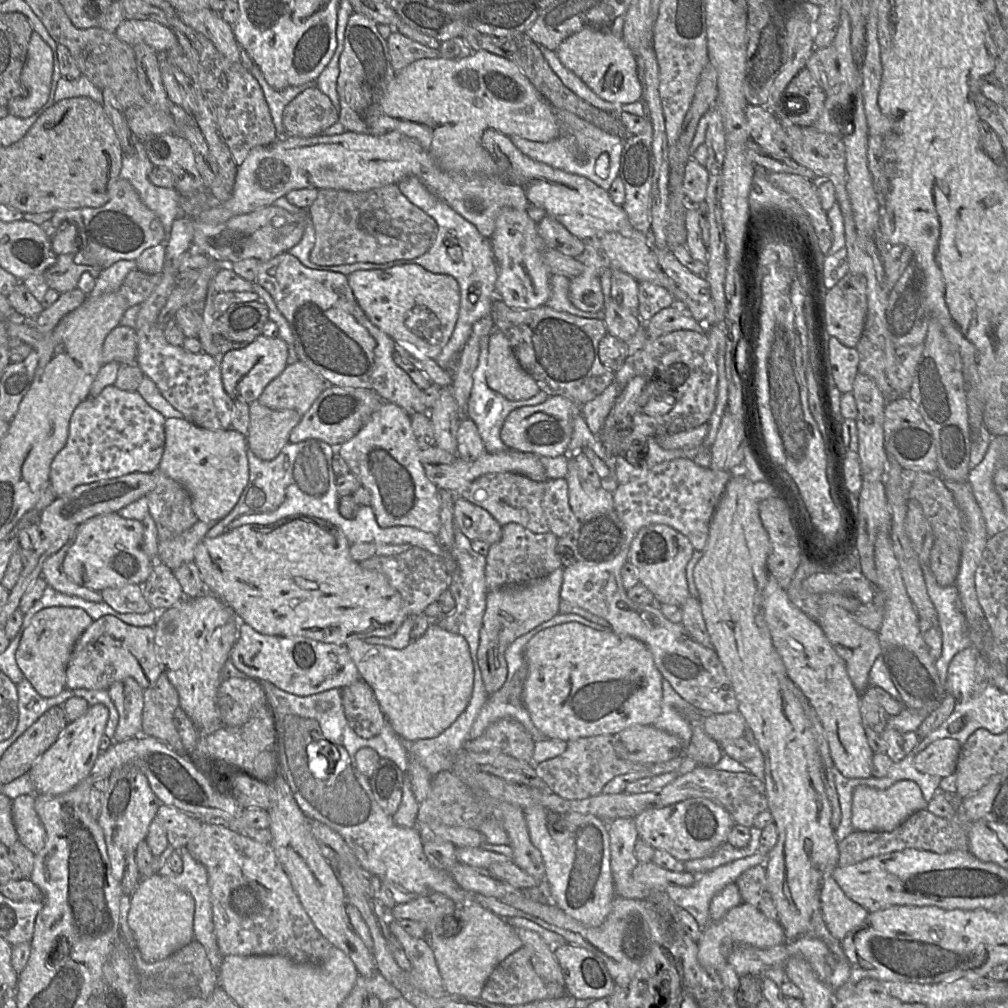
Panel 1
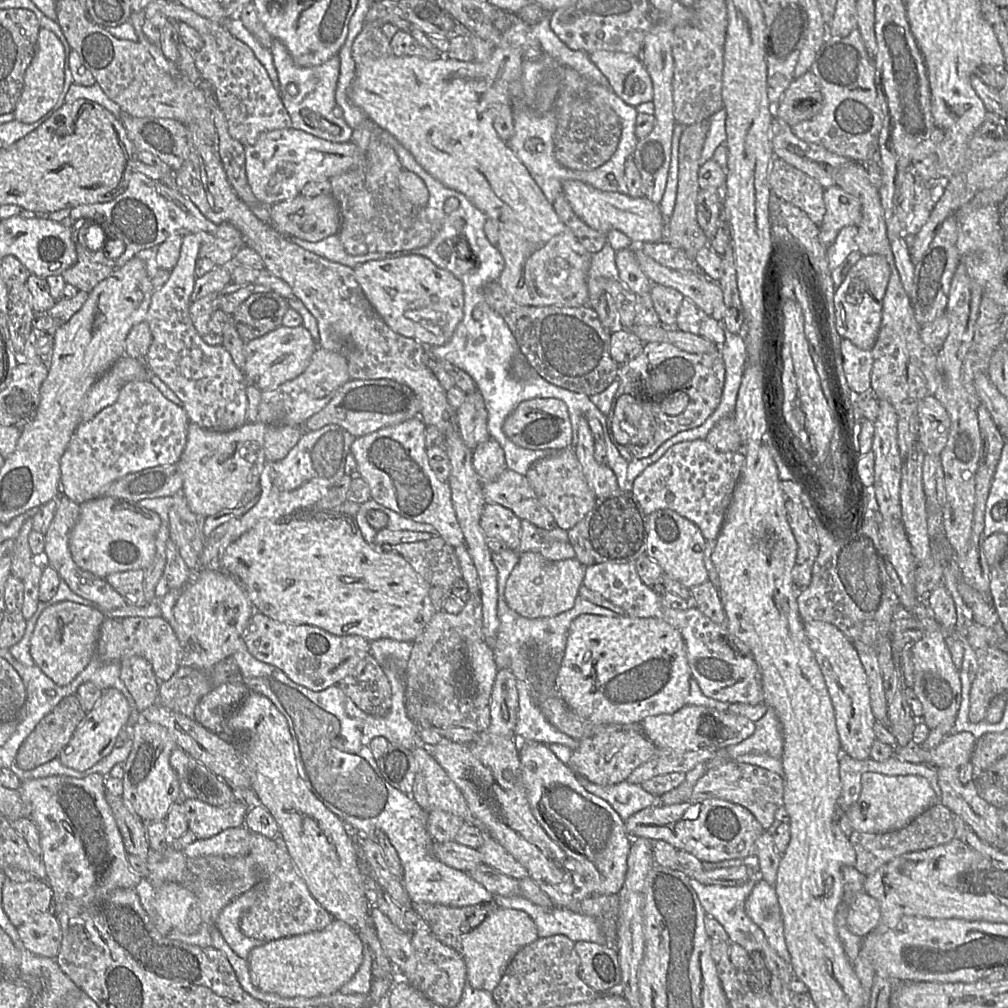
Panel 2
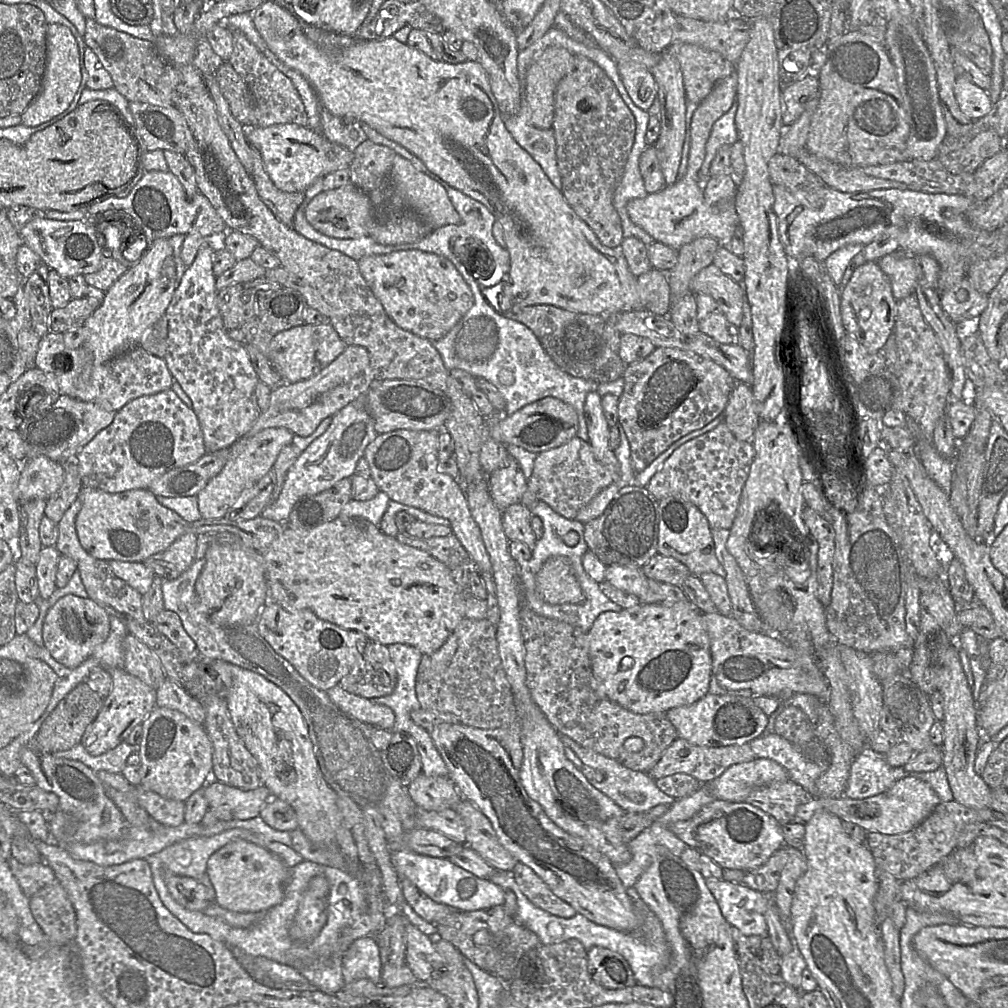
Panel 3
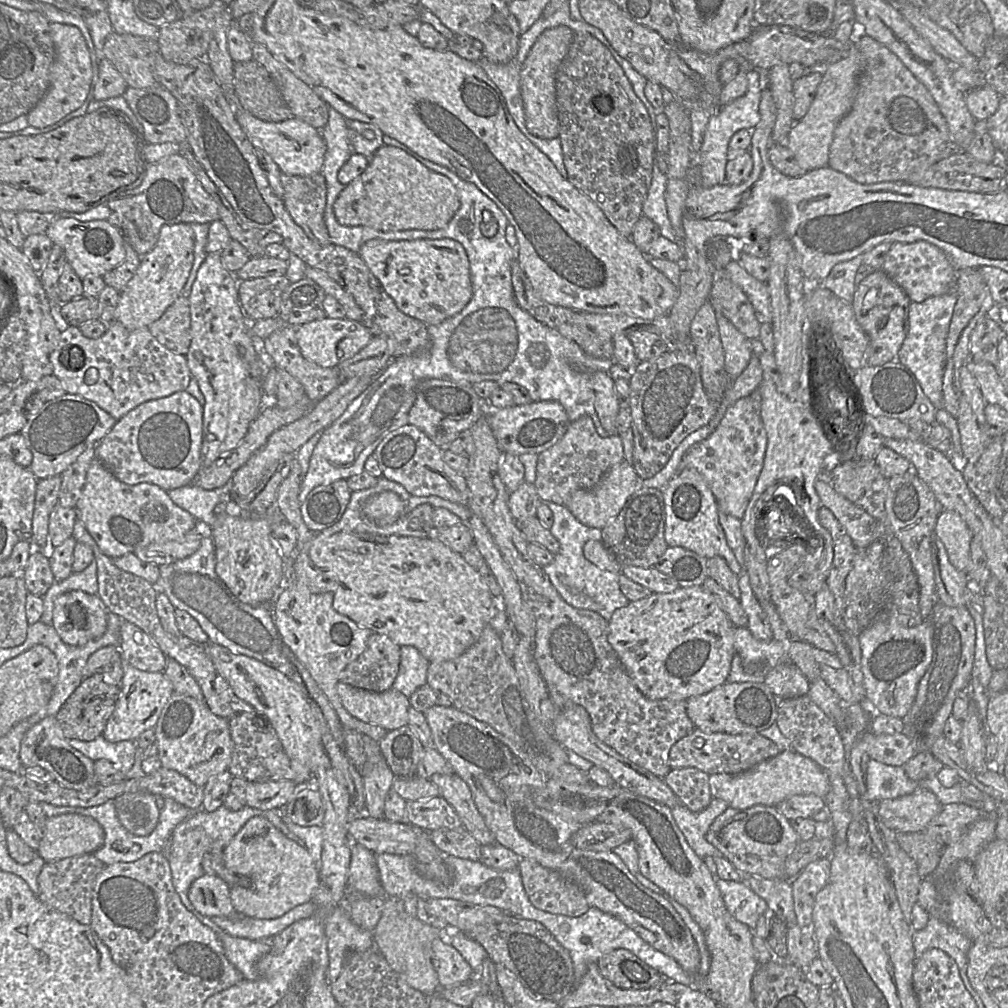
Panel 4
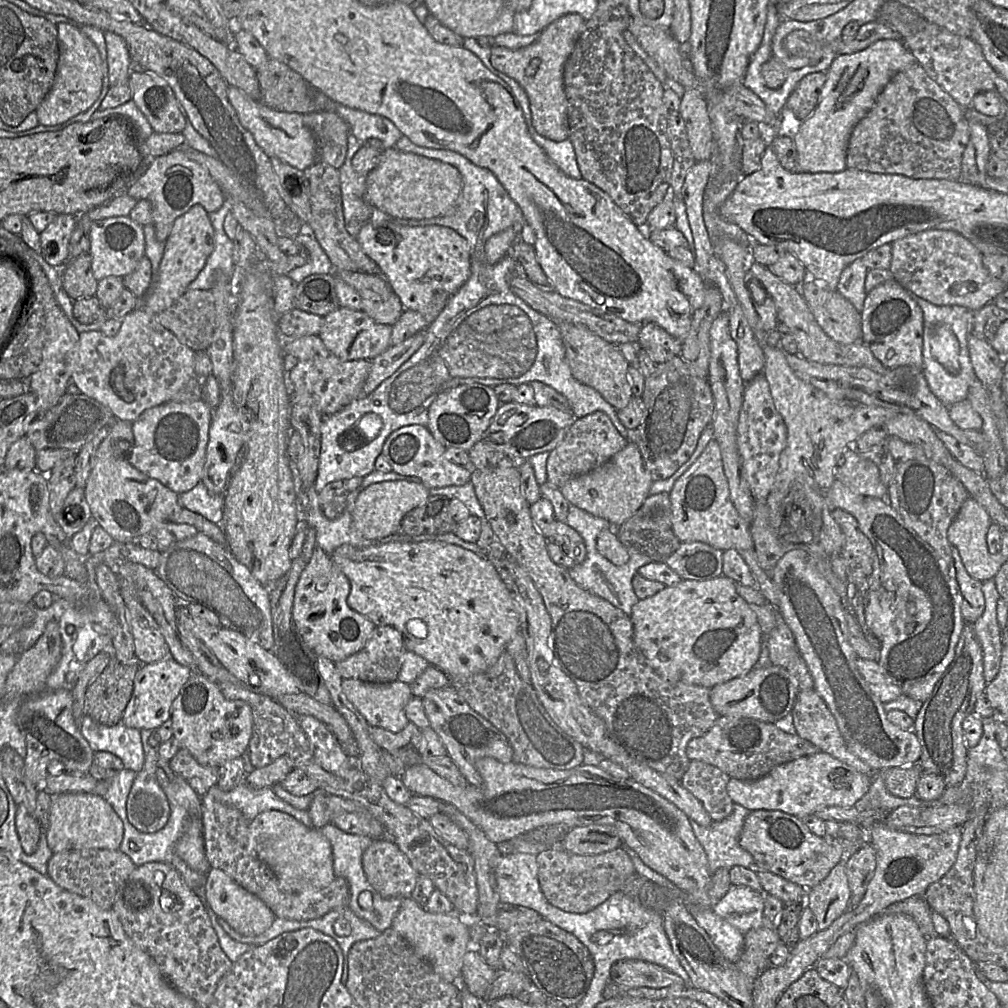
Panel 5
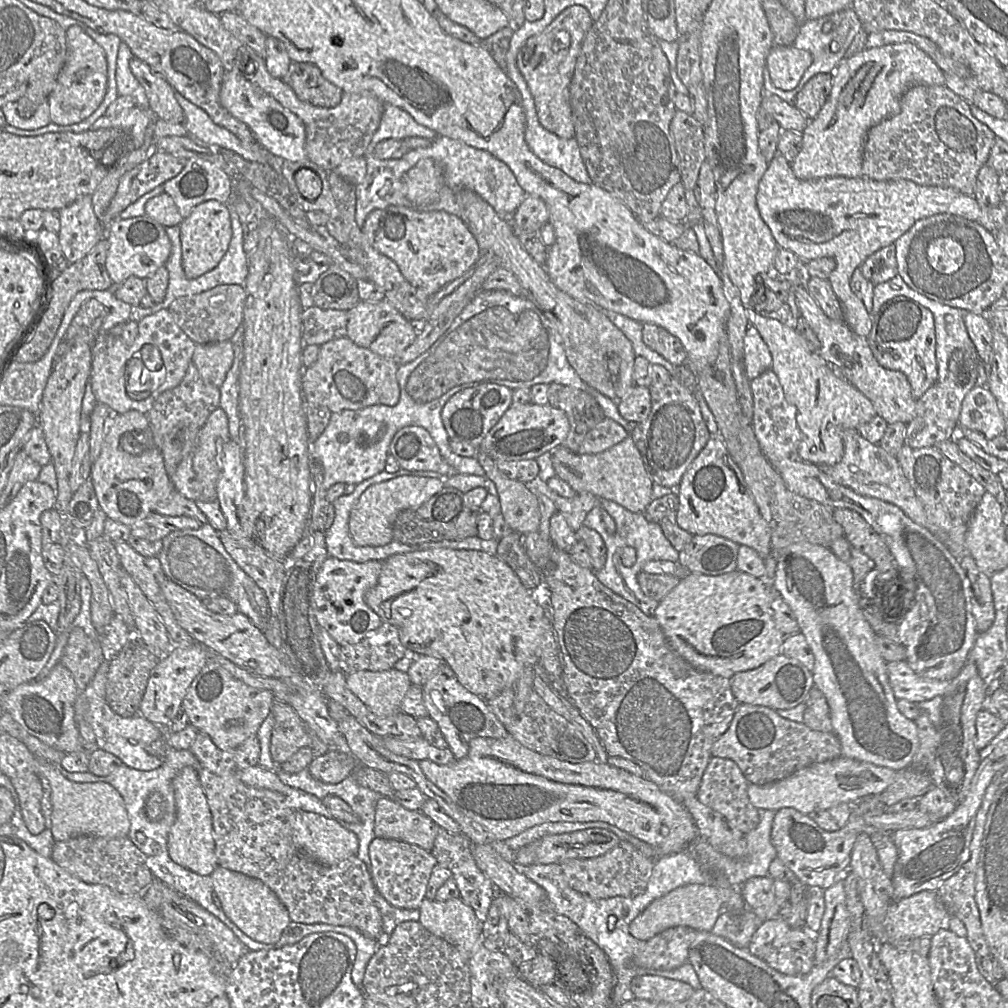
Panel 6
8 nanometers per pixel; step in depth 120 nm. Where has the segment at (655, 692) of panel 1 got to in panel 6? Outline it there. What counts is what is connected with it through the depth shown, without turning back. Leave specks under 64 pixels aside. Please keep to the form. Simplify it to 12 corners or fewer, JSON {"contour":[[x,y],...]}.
{"contour":[[686,573],[652,615],[693,667],[730,678],[779,654],[773,584]]}

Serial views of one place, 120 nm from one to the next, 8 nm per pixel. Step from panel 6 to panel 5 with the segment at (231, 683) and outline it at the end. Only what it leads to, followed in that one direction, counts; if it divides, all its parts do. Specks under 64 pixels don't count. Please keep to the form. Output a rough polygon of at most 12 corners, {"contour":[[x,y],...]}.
{"contour":[[192,673],[171,706],[173,738],[199,764],[244,756],[250,705]]}

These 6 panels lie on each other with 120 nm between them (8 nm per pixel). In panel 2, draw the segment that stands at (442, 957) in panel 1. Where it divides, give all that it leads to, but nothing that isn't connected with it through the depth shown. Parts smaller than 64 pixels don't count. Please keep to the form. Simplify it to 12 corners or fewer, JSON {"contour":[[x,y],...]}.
{"contour":[[500,906],[462,937],[467,984],[493,991],[537,938],[527,913]]}

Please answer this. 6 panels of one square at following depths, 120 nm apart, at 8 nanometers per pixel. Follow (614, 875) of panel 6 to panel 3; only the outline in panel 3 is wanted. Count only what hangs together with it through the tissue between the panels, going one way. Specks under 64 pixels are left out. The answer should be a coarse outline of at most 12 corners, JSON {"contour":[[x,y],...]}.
{"contour":[[527,865],[513,872],[521,892],[536,907],[562,918],[577,911],[557,897]]}

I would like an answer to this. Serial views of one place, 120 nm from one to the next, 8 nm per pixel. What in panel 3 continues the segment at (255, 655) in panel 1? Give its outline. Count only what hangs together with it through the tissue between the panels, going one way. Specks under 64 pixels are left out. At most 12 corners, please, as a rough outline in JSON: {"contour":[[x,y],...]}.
{"contour":[[308,608],[261,609],[259,633],[326,693],[354,668],[365,634]]}

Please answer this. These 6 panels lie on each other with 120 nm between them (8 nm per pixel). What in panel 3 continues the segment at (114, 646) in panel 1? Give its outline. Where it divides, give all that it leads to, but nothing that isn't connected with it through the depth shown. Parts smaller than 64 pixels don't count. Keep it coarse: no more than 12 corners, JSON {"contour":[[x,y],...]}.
{"contour":[[163,610],[152,624],[183,659],[198,657],[197,646],[178,614]]}

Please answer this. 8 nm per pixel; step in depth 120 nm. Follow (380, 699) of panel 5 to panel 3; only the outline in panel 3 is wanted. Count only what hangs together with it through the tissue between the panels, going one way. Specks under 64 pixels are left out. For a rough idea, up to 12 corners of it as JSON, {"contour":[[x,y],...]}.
{"contour":[[340,683],[327,694],[360,722],[391,730],[390,707],[349,693]]}

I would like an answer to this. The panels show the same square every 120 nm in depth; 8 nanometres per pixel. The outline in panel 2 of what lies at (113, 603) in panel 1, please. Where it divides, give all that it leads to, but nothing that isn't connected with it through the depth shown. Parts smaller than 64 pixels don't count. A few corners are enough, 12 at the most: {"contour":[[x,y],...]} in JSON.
{"contour":[[145,570],[115,572],[105,579],[129,607],[146,605]]}

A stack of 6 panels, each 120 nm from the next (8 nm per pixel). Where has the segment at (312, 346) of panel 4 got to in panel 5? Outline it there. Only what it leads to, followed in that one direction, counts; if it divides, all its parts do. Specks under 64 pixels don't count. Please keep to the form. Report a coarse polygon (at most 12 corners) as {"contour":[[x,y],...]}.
{"contour":[[339,307],[318,336],[343,361],[391,346],[392,325]]}

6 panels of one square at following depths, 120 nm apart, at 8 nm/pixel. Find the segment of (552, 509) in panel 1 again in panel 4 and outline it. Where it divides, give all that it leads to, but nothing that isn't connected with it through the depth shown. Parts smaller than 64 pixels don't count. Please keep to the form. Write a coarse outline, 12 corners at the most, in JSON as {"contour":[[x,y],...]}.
{"contour":[[592,416],[537,456],[542,501],[567,506],[624,461]]}

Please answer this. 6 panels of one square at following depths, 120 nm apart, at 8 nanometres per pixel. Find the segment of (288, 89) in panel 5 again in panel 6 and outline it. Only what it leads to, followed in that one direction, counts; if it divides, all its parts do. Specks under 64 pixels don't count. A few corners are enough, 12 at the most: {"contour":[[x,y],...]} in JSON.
{"contour":[[292,62],[283,80],[300,100],[337,106],[342,89],[316,65]]}

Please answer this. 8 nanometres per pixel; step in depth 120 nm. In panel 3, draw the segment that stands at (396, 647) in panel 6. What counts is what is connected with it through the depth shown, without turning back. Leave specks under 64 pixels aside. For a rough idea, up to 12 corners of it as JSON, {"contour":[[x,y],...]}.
{"contour":[[369,640],[339,683],[369,700],[390,695],[397,673],[388,647]]}

